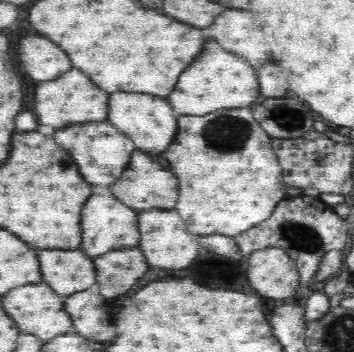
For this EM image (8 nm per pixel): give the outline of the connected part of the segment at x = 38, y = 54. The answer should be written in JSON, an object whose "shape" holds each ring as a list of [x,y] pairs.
{"shape":[[[39,35],[19,39],[17,61],[21,71],[33,81],[51,81],[71,69],[65,53]]]}

